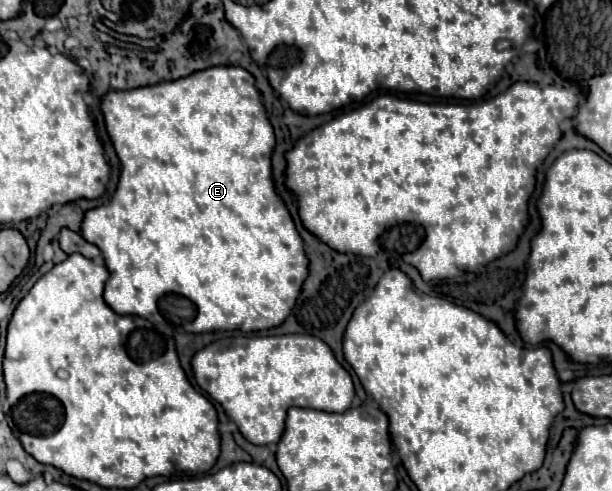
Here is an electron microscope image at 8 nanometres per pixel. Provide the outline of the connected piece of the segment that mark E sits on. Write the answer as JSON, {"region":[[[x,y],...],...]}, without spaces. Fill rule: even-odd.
{"region":[[[214,66],[198,70],[192,76],[160,82],[154,86],[140,86],[124,92],[106,92],[100,98],[100,110],[104,116],[106,132],[112,140],[116,156],[120,158],[122,170],[116,192],[110,202],[100,208],[90,208],[80,224],[80,234],[90,244],[96,244],[104,256],[104,264],[110,278],[104,286],[104,302],[118,314],[136,314],[154,326],[164,326],[172,332],[212,332],[212,330],[238,330],[238,332],[258,332],[268,330],[284,322],[296,304],[300,286],[308,274],[308,260],[304,254],[304,244],[294,228],[294,222],[282,206],[282,200],[274,192],[270,156],[274,150],[274,130],[266,118],[266,110],[260,102],[260,94],[254,86],[254,78],[248,70],[240,66]]]}

